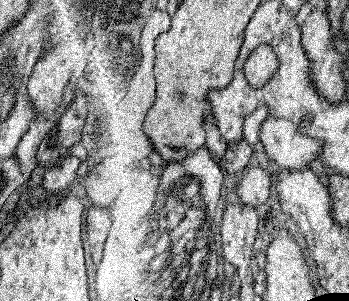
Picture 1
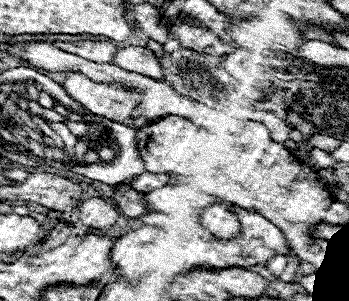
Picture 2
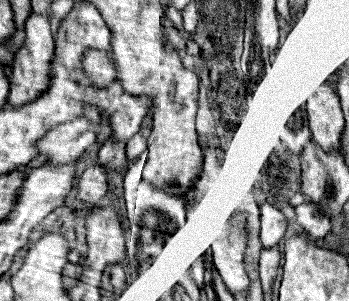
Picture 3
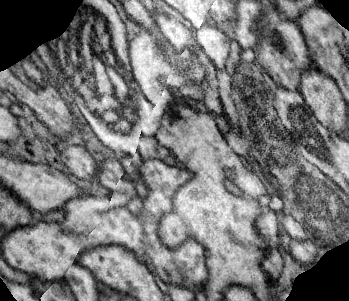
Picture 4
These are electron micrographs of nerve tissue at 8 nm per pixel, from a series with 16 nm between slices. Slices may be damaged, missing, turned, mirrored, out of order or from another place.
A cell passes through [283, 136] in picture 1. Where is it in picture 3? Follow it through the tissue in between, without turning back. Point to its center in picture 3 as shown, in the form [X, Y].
[64, 144]

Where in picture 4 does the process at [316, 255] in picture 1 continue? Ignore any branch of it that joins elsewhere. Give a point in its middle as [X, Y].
[43, 189]

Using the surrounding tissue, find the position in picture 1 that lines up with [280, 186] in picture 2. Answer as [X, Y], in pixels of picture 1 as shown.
[215, 12]

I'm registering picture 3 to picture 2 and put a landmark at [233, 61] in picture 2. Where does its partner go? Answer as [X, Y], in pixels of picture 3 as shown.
[296, 140]

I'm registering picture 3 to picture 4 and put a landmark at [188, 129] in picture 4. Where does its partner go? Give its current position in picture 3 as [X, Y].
[174, 163]

